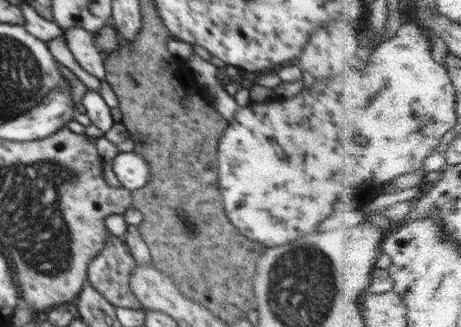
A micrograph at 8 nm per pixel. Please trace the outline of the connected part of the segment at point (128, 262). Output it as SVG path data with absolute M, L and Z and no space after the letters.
M102 250L88 265L88 284L94 287L114 307L142 309L140 301L132 292L129 280L136 266L133 256L120 260L118 256Z

